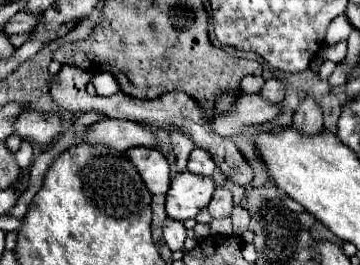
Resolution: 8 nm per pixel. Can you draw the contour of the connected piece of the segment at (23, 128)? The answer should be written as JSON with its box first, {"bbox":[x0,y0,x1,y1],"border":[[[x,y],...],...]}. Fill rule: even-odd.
{"bbox":[16,112,62,146],"border":[[[24,112],[18,120],[16,120],[16,134],[24,140],[30,140],[38,146],[48,146],[54,140],[58,140],[58,136],[62,134],[62,120],[58,116],[58,112]]]}

